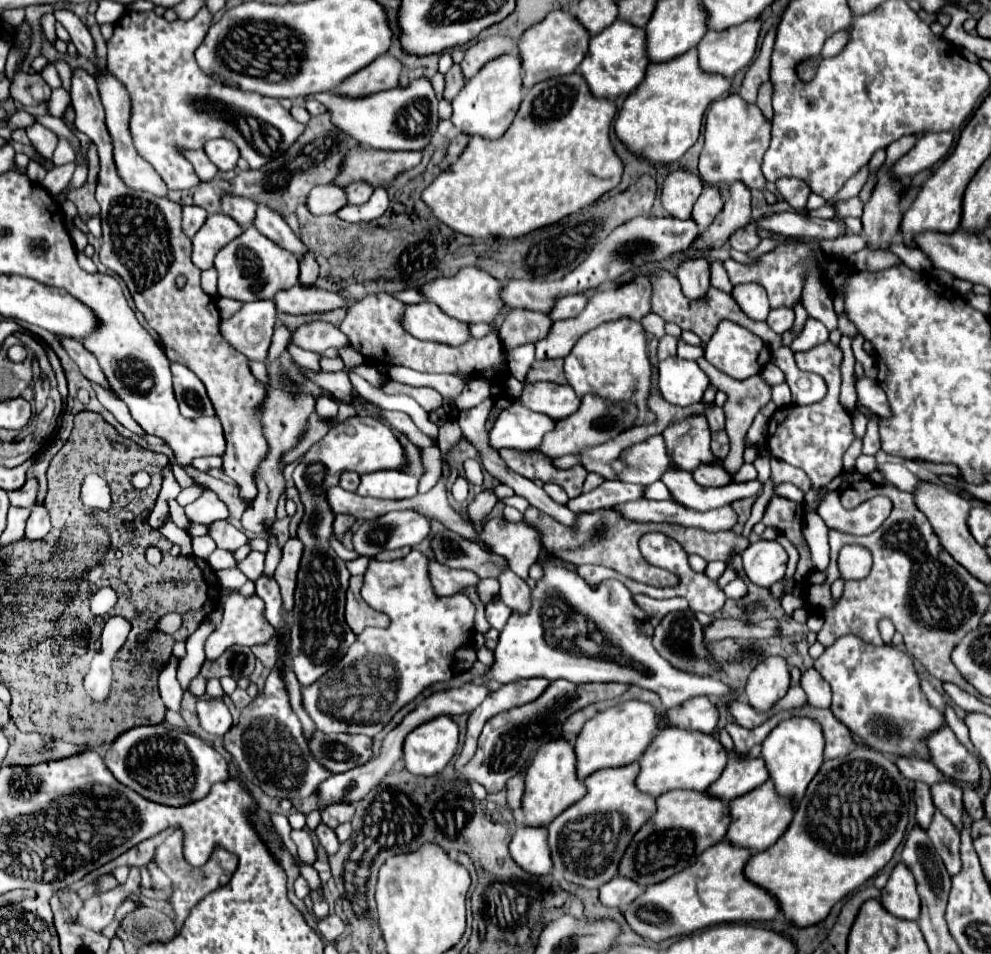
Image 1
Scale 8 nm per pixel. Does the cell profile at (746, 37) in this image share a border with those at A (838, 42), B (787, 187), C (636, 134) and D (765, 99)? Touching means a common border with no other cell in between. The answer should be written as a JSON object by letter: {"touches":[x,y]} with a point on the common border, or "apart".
{"A":"apart","B":"apart","C":{"touches":[705,70]},"D":"apart"}

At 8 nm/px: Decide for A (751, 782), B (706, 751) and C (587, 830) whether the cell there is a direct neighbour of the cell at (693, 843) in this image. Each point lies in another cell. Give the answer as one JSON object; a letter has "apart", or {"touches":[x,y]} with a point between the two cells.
{"A":{"touches":[717,797]},"B":{"touches":[681,789]},"C":{"touches":[635,834]}}

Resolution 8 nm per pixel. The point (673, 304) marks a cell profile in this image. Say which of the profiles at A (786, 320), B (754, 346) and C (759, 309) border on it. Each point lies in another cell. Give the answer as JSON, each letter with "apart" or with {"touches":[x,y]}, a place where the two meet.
{"A":{"touches":[771,328]},"B":{"touches":[743,327]},"C":{"touches":[742,311]}}

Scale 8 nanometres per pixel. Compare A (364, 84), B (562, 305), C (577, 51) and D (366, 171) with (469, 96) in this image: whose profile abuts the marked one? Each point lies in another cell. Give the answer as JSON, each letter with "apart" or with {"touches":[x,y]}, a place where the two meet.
{"A":"apart","B":"apart","C":{"touches":[522,67]},"D":"apart"}

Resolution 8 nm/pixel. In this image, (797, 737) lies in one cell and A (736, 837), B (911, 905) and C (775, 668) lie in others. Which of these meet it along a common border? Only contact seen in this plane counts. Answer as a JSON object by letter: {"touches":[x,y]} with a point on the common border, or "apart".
{"A":{"touches":[778,793]},"B":"apart","C":"apart"}

